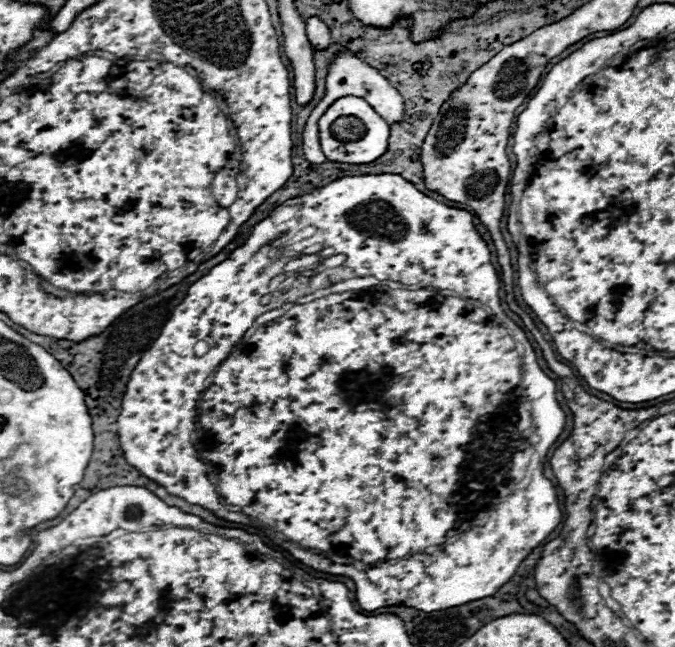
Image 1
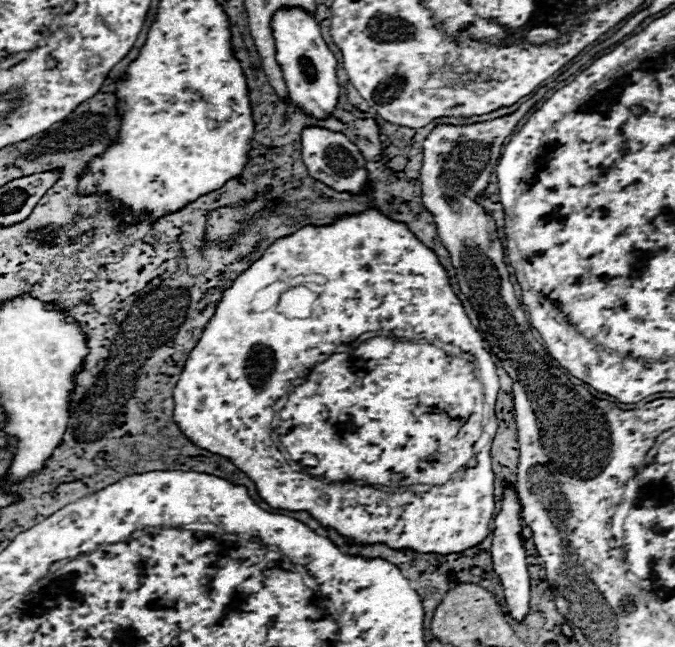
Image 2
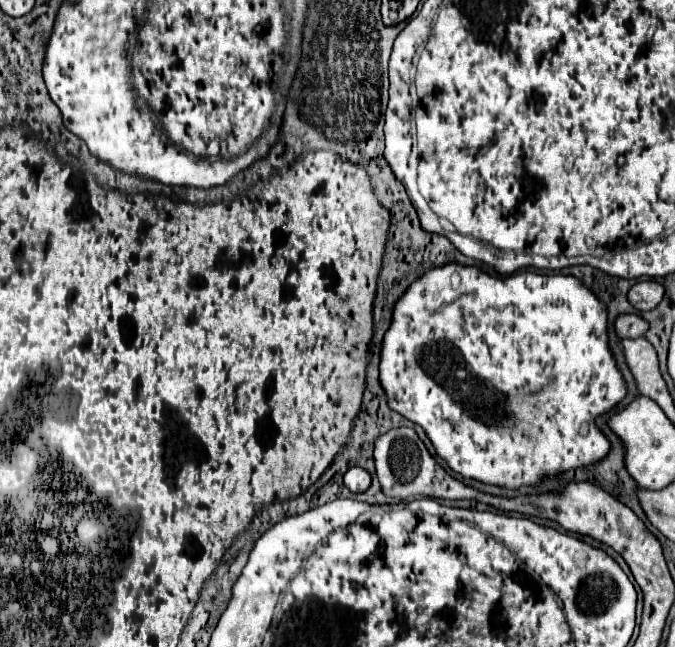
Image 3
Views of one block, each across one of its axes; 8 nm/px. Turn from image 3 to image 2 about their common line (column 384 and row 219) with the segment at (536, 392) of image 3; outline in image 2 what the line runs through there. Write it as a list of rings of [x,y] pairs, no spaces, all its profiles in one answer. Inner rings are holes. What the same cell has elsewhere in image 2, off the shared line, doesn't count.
[[[368,208],[368,210],[364,210],[364,212],[360,212],[360,214],[348,214],[348,216],[340,216],[340,218],[336,218],[336,220],[334,220],[334,222],[332,222],[332,224],[326,224],[326,226],[302,226],[302,228],[300,228],[300,230],[296,230],[296,232],[294,232],[294,234],[290,234],[290,236],[286,236],[286,238],[280,238],[280,242],[274,242],[274,244],[272,244],[272,246],[268,246],[268,250],[266,250],[266,252],[264,252],[264,254],[262,254],[262,256],[260,256],[260,258],[258,258],[258,260],[256,260],[256,262],[254,262],[254,263],[253,263],[253,265],[252,265],[252,266],[251,266],[251,267],[250,267],[250,268],[249,268],[249,269],[248,269],[248,270],[247,270],[247,271],[245,271],[245,272],[242,272],[242,274],[240,274],[240,276],[238,276],[238,278],[236,278],[236,280],[234,280],[234,282],[232,282],[232,284],[230,284],[230,288],[228,288],[228,290],[226,290],[226,292],[224,292],[224,294],[222,294],[222,298],[220,298],[220,302],[218,302],[218,304],[216,304],[216,310],[214,310],[214,316],[212,316],[212,318],[210,318],[210,320],[208,320],[208,322],[206,322],[206,326],[204,326],[204,332],[202,332],[202,336],[200,336],[200,340],[198,340],[198,344],[196,344],[196,346],[194,346],[194,348],[192,348],[192,352],[190,352],[190,354],[188,354],[188,358],[186,358],[186,364],[184,364],[184,370],[182,370],[182,374],[180,374],[180,378],[178,378],[178,384],[176,384],[176,386],[174,386],[174,392],[172,392],[172,398],[174,398],[174,422],[176,422],[176,424],[178,424],[178,428],[180,428],[180,430],[182,430],[182,432],[184,432],[184,436],[188,436],[188,438],[190,438],[190,442],[194,442],[194,444],[196,444],[196,446],[198,446],[198,448],[204,448],[204,450],[210,450],[210,452],[212,452],[212,454],[218,454],[218,456],[224,456],[224,458],[230,458],[230,462],[234,462],[234,466],[238,466],[238,470],[240,470],[240,472],[244,472],[244,474],[246,474],[246,476],[248,476],[248,478],[250,478],[250,480],[252,480],[252,482],[254,482],[254,486],[256,486],[256,490],[258,490],[258,494],[260,494],[260,498],[262,498],[262,500],[264,500],[264,502],[266,502],[266,504],[270,504],[270,506],[272,506],[272,508],[284,508],[284,510],[306,510],[306,512],[310,512],[310,514],[312,514],[312,516],[314,516],[314,518],[316,518],[316,520],[318,520],[318,522],[320,522],[320,524],[322,524],[322,526],[326,526],[326,528],[334,528],[334,530],[335,530],[335,531],[336,531],[336,532],[338,532],[338,534],[341,534],[341,535],[342,535],[342,536],[344,536],[344,537],[345,537],[345,539],[346,539],[346,542],[347,542],[347,543],[348,543],[348,544],[363,544],[363,545],[366,545],[366,544],[385,544],[385,545],[386,545],[386,546],[390,546],[390,548],[394,548],[394,550],[414,550],[414,552],[420,552],[420,554],[440,554],[440,556],[446,556],[446,554],[460,554],[460,552],[464,552],[464,550],[470,550],[470,548],[474,548],[474,546],[478,546],[478,544],[482,544],[482,542],[484,542],[484,538],[486,538],[486,536],[488,536],[488,524],[490,524],[490,520],[492,520],[492,516],[494,516],[494,472],[492,472],[492,458],[491,458],[491,456],[490,456],[490,449],[491,449],[491,444],[492,444],[492,441],[493,441],[493,439],[494,439],[494,437],[495,437],[495,434],[496,434],[496,430],[497,430],[497,426],[498,426],[498,421],[497,421],[497,418],[496,418],[496,416],[494,416],[494,406],[496,406],[496,396],[498,396],[498,390],[500,390],[500,382],[498,382],[498,374],[496,374],[496,366],[494,366],[494,360],[492,360],[492,356],[490,356],[490,352],[488,352],[488,350],[486,350],[486,348],[484,348],[484,340],[482,340],[482,336],[480,336],[480,332],[478,332],[478,330],[476,330],[476,328],[474,328],[474,326],[472,326],[472,322],[470,322],[470,318],[468,318],[468,316],[466,316],[466,312],[464,312],[464,306],[462,306],[462,302],[460,302],[460,298],[458,298],[458,296],[456,296],[456,294],[454,294],[454,290],[452,290],[452,286],[450,286],[450,278],[448,278],[448,272],[446,272],[446,268],[444,268],[444,266],[442,266],[442,264],[440,264],[440,262],[438,262],[438,256],[436,256],[436,254],[434,254],[434,252],[432,252],[432,250],[430,250],[430,248],[428,248],[428,246],[424,246],[424,244],[422,244],[422,242],[420,242],[420,240],[418,240],[418,238],[416,238],[416,234],[414,234],[414,232],[412,232],[412,230],[410,230],[410,228],[408,228],[408,226],[406,226],[406,224],[404,224],[404,222],[394,222],[394,220],[390,220],[390,218],[388,218],[388,216],[384,216],[384,214],[382,214],[382,212],[380,212],[380,210],[376,210],[376,208]],[[306,274],[322,274],[322,276],[326,276],[326,280],[328,280],[328,282],[326,282],[326,290],[324,290],[324,292],[322,292],[322,294],[320,294],[320,296],[318,296],[318,300],[316,300],[316,302],[314,302],[314,310],[312,310],[312,314],[310,314],[310,318],[304,318],[304,320],[288,320],[288,318],[286,318],[286,316],[284,316],[284,314],[280,314],[280,312],[278,312],[278,310],[277,310],[277,306],[275,306],[275,307],[273,307],[273,308],[270,308],[270,309],[269,309],[269,310],[267,310],[267,309],[266,309],[266,310],[264,310],[264,311],[257,311],[257,310],[255,310],[255,309],[254,309],[254,305],[260,305],[260,304],[256,304],[256,302],[254,302],[254,299],[255,299],[255,298],[256,298],[256,295],[257,295],[257,294],[258,294],[258,293],[259,293],[259,292],[260,292],[260,291],[261,291],[261,290],[262,290],[262,289],[263,289],[263,288],[266,288],[266,287],[268,287],[268,285],[270,285],[270,284],[272,284],[272,283],[274,283],[274,282],[276,282],[276,281],[280,281],[280,280],[281,280],[281,281],[287,281],[287,280],[288,280],[288,276],[306,276]],[[370,330],[384,330],[384,332],[390,332],[390,334],[394,334],[394,336],[396,336],[396,338],[434,338],[434,336],[438,336],[438,337],[436,337],[436,338],[435,338],[435,339],[433,339],[433,340],[432,340],[432,342],[426,342],[426,340],[418,340],[418,342],[414,342],[414,340],[396,340],[396,338],[388,338],[388,336],[376,336],[376,338],[370,338],[370,340],[364,340],[364,342],[360,342],[360,344],[358,344],[358,346],[354,346],[354,348],[353,348],[353,347],[350,347],[350,346],[348,346],[348,345],[345,345],[345,344],[354,344],[354,342],[356,342],[356,340],[358,340],[358,336],[360,336],[360,334],[364,334],[364,332],[370,332]],[[303,378],[304,378],[304,382],[302,382],[302,390],[296,390],[296,392],[290,392],[290,386],[292,386],[292,380],[295,380],[295,379],[303,379]],[[284,394],[286,394],[286,398],[284,398],[284,408],[282,408],[282,410],[280,410],[280,412],[278,412],[278,414],[280,414],[280,418],[282,418],[282,420],[284,420],[284,422],[274,422],[274,410],[272,410],[272,406],[274,406],[274,402],[276,402],[276,400],[278,400],[278,398],[280,398],[280,396],[284,396]],[[284,454],[286,454],[286,456],[288,456],[288,458],[290,458],[290,462],[298,462],[298,466],[302,466],[302,470],[306,470],[306,472],[296,472],[296,470],[292,470],[292,468],[290,468],[290,464],[288,464],[288,460],[286,460],[286,456],[284,456]],[[418,484],[424,484],[424,486],[436,486],[436,487],[428,487],[428,488],[427,488],[427,493],[425,493],[425,494],[424,494],[424,495],[421,495],[421,496],[416,496],[416,495],[413,495],[413,494],[412,494],[412,493],[411,493],[411,492],[410,492],[410,490],[408,490],[408,488],[410,488],[410,486],[418,486]],[[404,538],[416,538],[416,540],[414,540],[414,546],[412,546],[412,548],[406,548],[406,546],[400,546],[400,544],[402,544],[402,542],[404,542]]]

